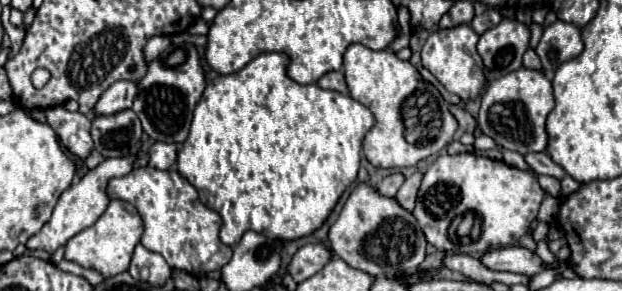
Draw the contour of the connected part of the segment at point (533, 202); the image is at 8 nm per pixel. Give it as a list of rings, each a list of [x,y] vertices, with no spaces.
[[[445,153],[445,155],[439,155],[431,163],[431,167],[423,173],[413,217],[419,221],[419,227],[425,239],[439,251],[481,255],[497,247],[515,245],[529,231],[529,223],[537,217],[543,195],[545,193],[539,187],[539,181],[533,171],[523,171],[507,165],[505,161],[479,157],[475,153],[459,153],[459,155]]]

